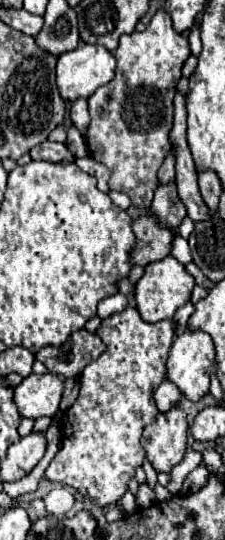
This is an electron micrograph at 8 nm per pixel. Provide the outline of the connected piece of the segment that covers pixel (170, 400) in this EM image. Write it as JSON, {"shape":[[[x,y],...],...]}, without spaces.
{"shape":[[[164,379],[160,383],[160,387],[156,389],[156,393],[154,393],[154,401],[156,401],[156,405],[158,405],[160,411],[168,411],[170,407],[174,407],[180,401],[180,395],[182,393],[178,391],[178,387],[172,381]]]}

